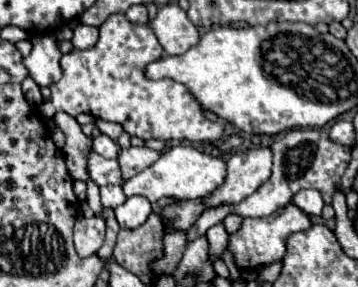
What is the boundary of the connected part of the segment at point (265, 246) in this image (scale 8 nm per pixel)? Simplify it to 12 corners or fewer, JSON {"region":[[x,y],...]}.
{"region":[[288,203],[246,217],[228,249],[240,271],[282,261],[286,237],[308,215]]}

